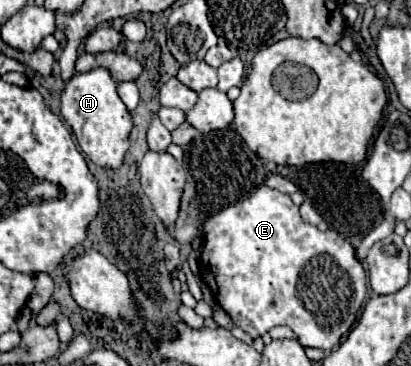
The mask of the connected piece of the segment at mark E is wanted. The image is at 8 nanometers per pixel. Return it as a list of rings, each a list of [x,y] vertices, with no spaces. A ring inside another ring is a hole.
[[[260,186],[248,198],[220,210],[204,222],[204,248],[200,256],[202,280],[210,286],[216,302],[228,312],[232,322],[248,336],[258,338],[274,326],[288,326],[294,330],[302,346],[334,350],[342,338],[348,336],[360,304],[366,298],[366,272],[356,258],[354,248],[334,230],[322,232],[302,220],[298,206],[290,196]]]

